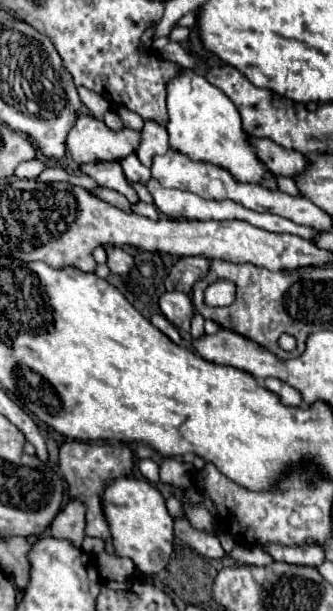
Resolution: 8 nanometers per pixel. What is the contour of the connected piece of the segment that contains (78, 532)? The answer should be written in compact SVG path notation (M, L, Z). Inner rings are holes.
M70 499L52 521L50 533L52 537L66 537L78 547L82 545L84 539L84 527L86 527L86 505L80 499Z

